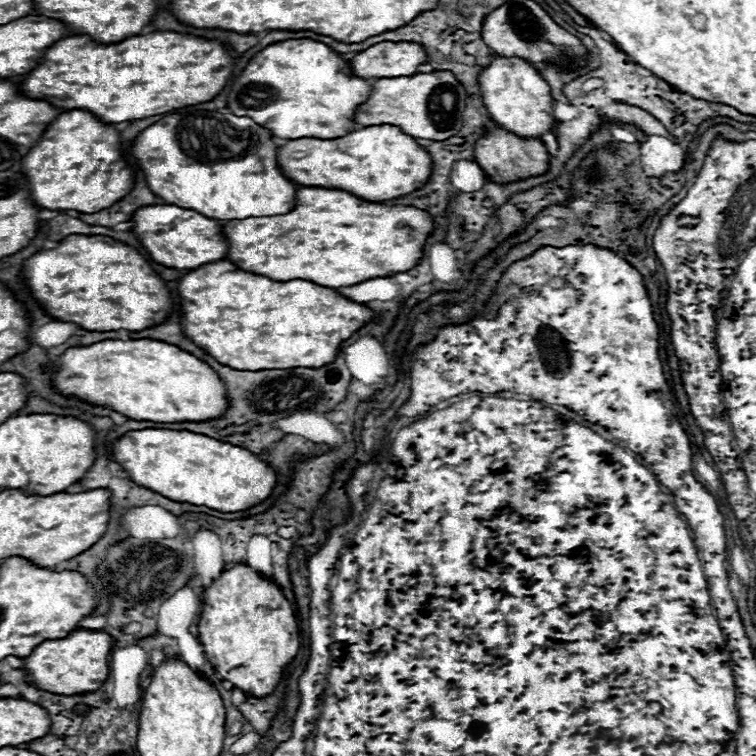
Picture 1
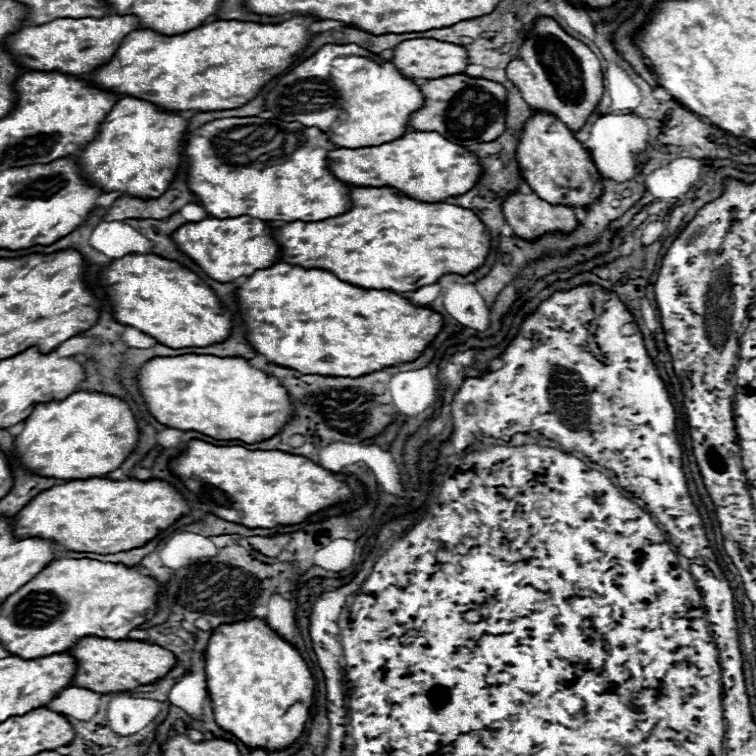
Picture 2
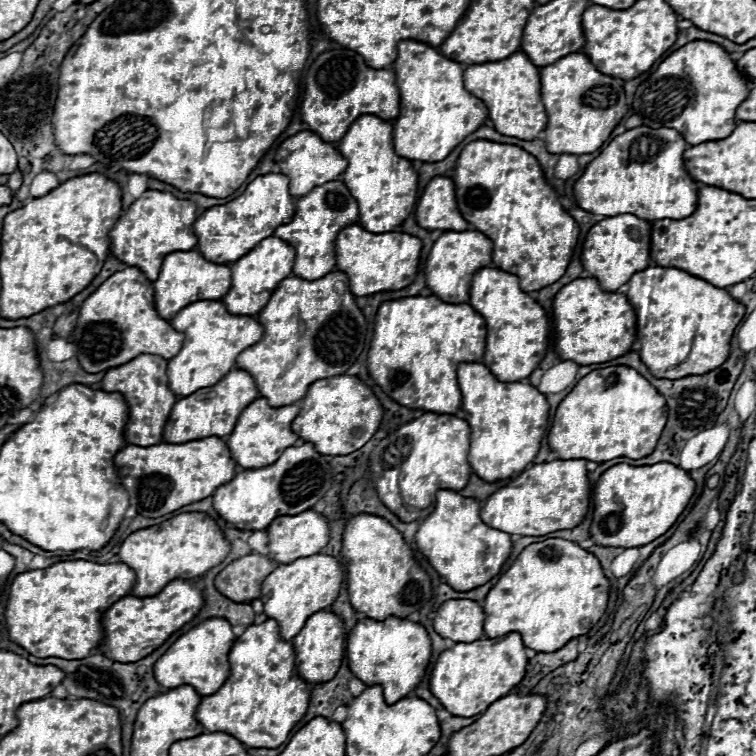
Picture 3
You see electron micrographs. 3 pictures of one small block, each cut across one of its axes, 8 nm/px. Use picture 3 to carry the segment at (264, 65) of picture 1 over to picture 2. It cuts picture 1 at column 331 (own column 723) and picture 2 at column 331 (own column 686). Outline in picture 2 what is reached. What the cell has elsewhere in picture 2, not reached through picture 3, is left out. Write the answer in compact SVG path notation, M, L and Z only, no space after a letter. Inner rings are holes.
M326 44L310 58L276 78L276 84L266 92L264 106L284 122L300 122L304 126L320 128L326 138L342 148L378 146L396 140L408 132L406 120L424 104L424 98L414 80L406 80L390 62L380 62L376 54L356 44Z

